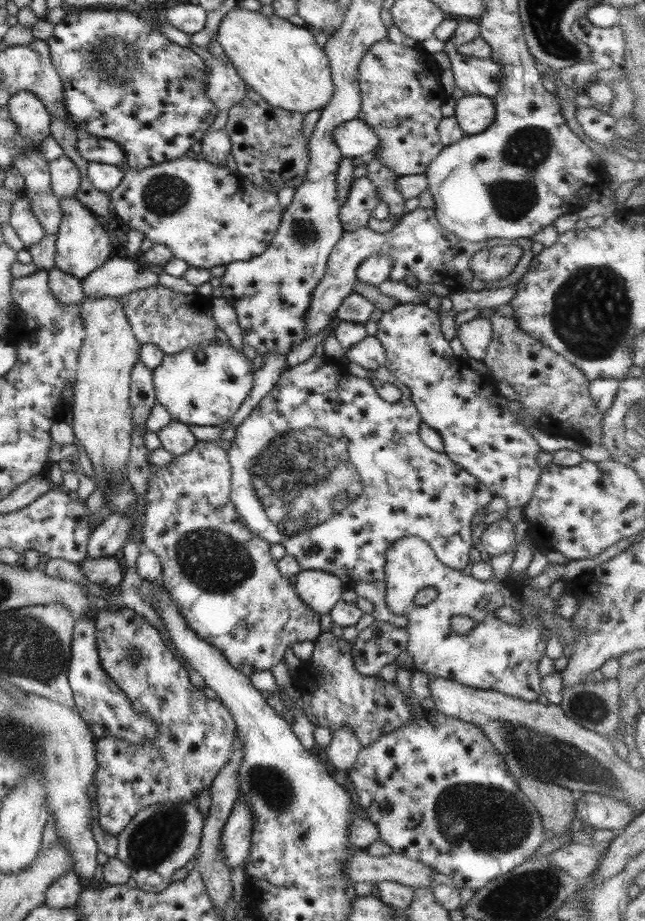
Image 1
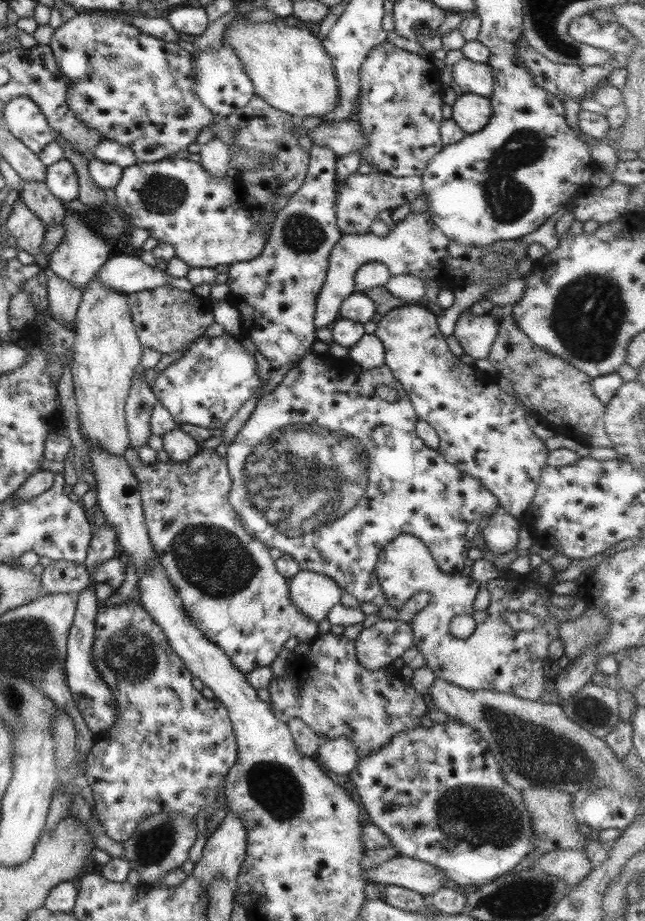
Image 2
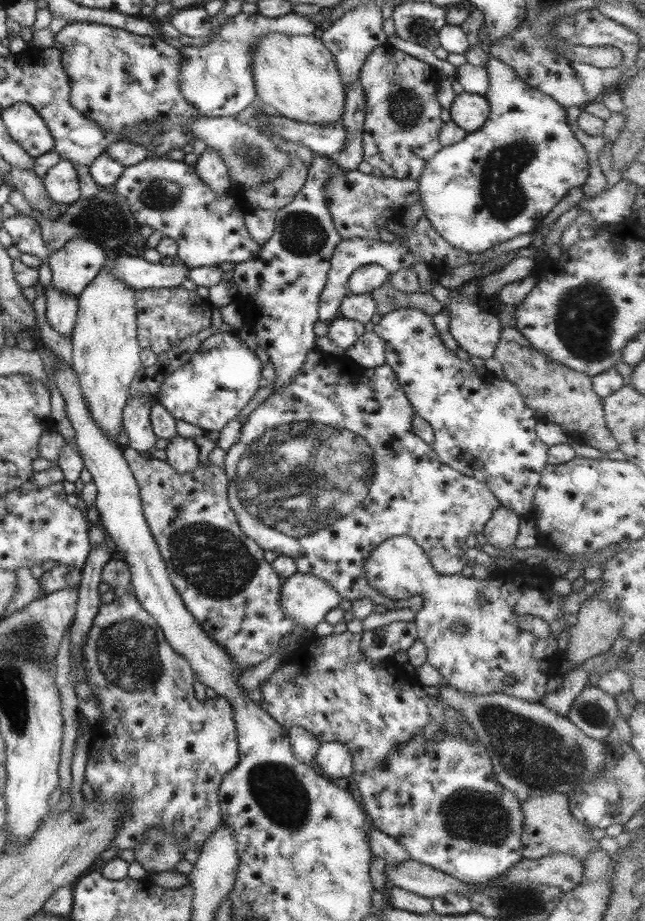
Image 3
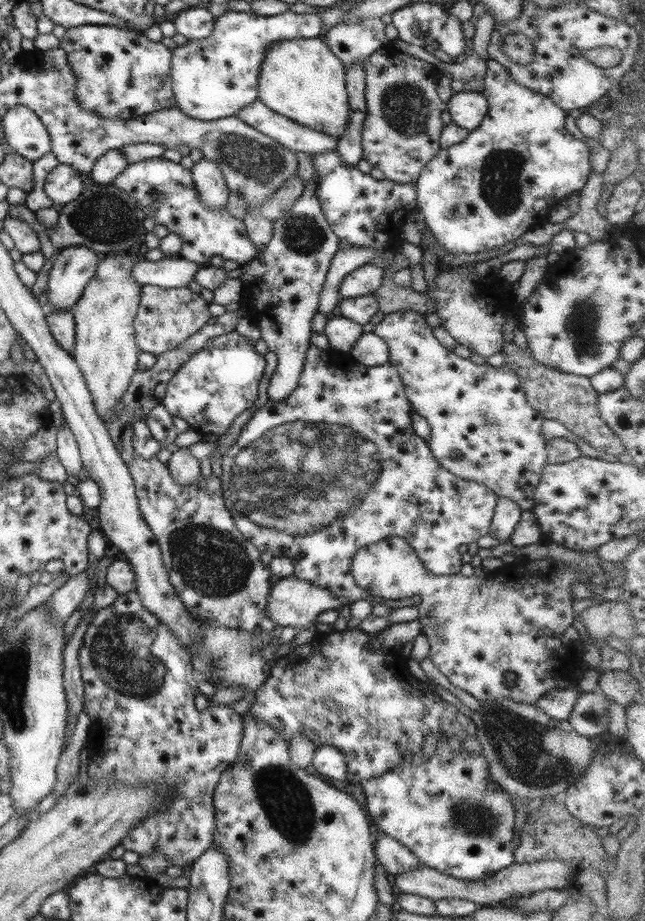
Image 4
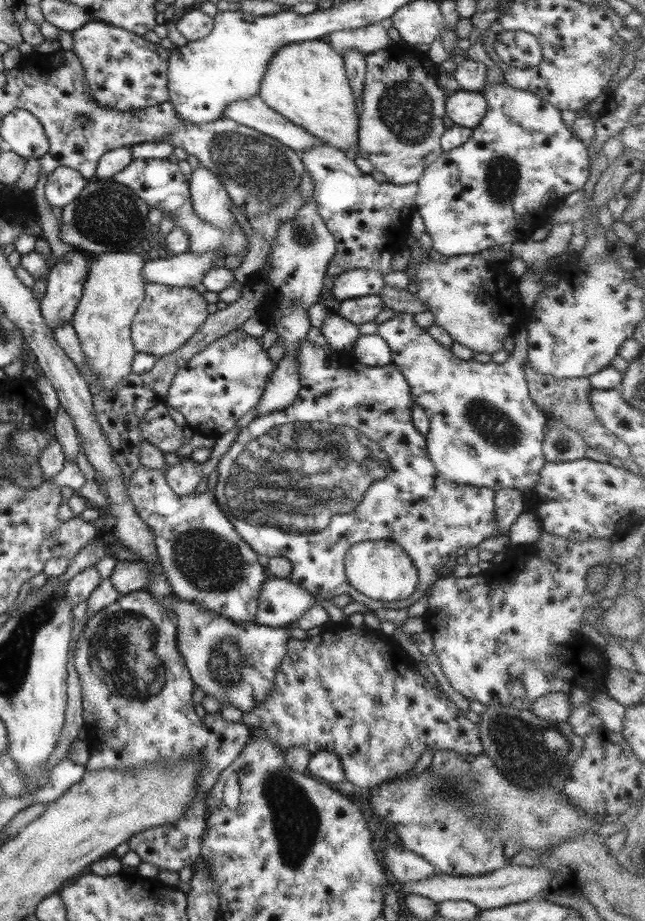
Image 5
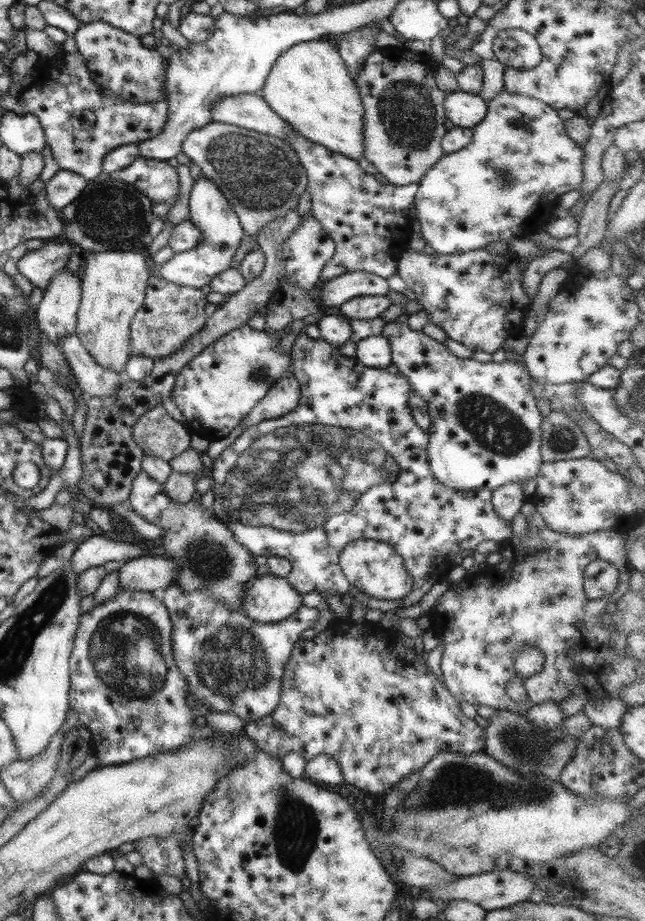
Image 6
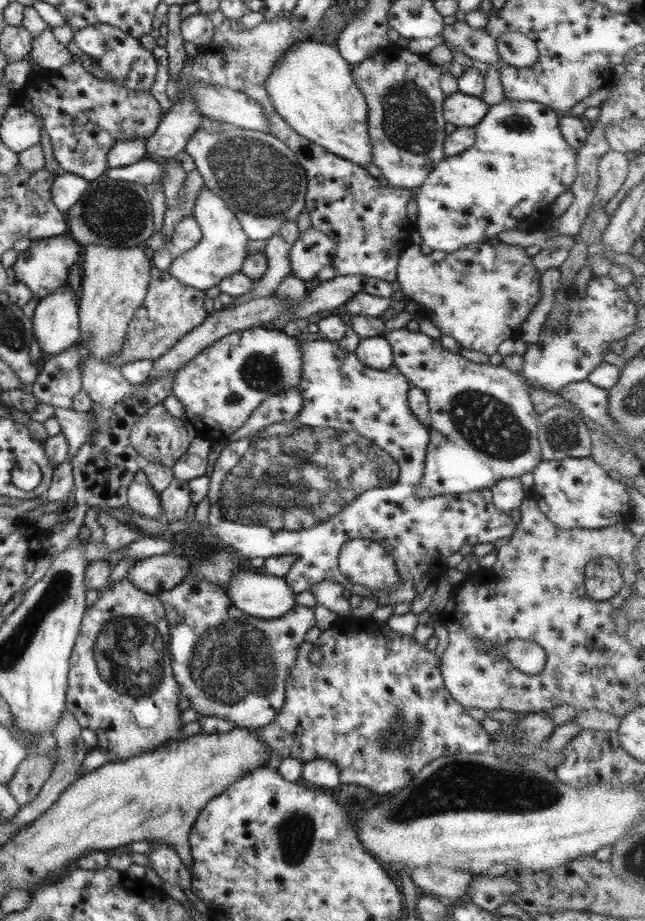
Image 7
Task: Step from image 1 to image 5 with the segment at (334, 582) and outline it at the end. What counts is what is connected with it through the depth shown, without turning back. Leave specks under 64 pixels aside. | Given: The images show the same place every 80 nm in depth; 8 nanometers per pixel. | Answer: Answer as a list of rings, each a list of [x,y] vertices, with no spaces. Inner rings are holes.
[[[268,576],[260,586],[259,594],[257,595],[257,606],[254,614],[254,623],[261,626],[270,627],[282,627],[287,624],[291,624],[295,619],[298,619],[310,606],[317,605],[313,602],[312,598],[318,598],[318,596],[312,596],[306,590],[302,589],[302,586],[297,586],[289,579],[280,579],[273,576]]]

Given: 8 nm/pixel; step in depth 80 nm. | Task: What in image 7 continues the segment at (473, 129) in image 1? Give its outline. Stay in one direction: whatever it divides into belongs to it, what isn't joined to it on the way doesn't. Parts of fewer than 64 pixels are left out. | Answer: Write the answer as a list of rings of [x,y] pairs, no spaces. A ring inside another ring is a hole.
[[[455,91],[444,97],[442,115],[445,122],[459,127],[474,127],[487,112],[488,106],[480,99]]]

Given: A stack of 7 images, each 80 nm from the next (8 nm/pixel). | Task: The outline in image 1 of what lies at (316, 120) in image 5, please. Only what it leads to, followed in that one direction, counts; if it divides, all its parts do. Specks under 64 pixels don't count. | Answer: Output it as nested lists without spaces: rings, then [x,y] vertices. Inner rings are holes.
[[[238,7],[232,8],[223,16],[216,30],[217,42],[249,89],[254,90],[266,103],[275,108],[303,115],[311,110],[325,108],[333,94],[329,61],[313,37],[305,27],[293,25],[285,18],[274,14],[263,17],[257,11],[247,11]]]

